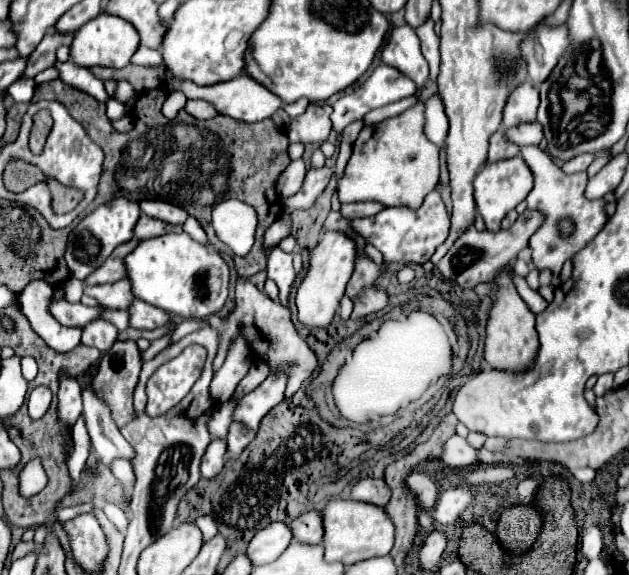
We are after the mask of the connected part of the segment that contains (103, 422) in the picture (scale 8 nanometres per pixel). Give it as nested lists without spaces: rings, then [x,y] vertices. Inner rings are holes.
[[[90,386],[82,390],[82,400],[84,400],[84,422],[98,460],[108,468],[118,458],[132,462],[132,446],[122,438],[120,430],[116,430],[108,406],[94,396]]]

